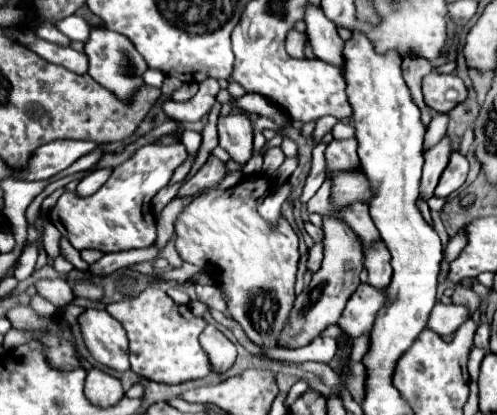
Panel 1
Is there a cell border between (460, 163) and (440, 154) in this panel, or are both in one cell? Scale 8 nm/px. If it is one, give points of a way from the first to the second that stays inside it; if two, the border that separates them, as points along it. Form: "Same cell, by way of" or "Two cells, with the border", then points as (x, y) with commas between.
Two cells, with the border (435, 195), (434, 192), (440, 181), (440, 176), (449, 164), (453, 151)

